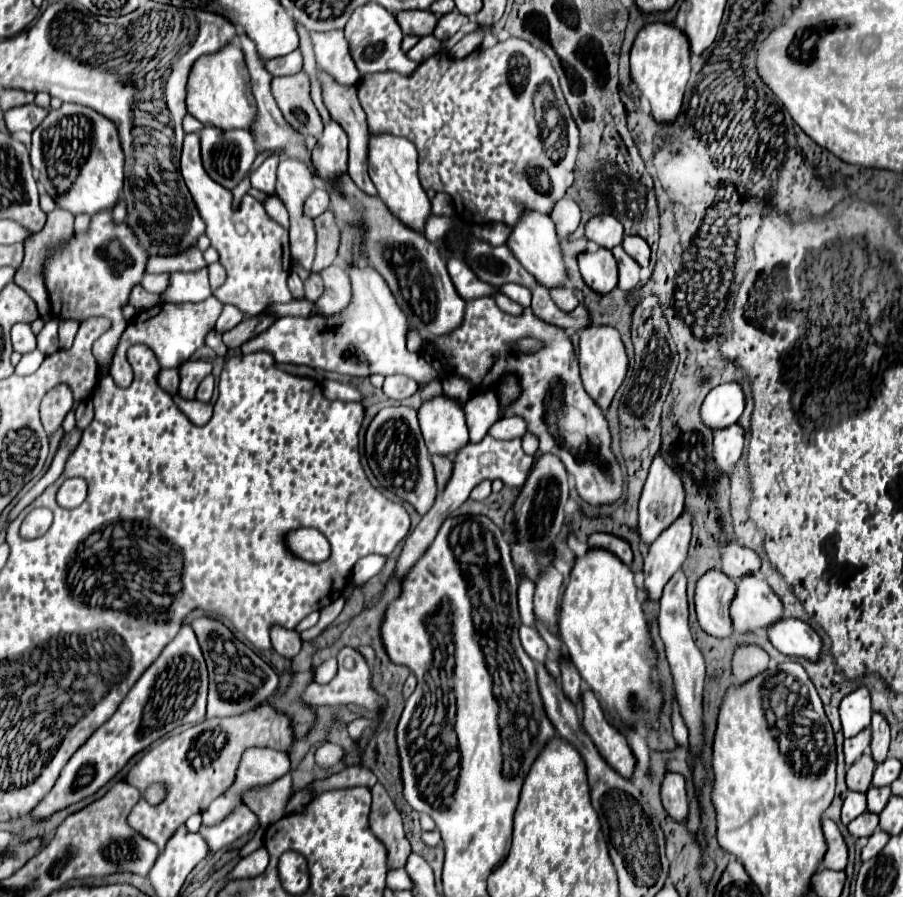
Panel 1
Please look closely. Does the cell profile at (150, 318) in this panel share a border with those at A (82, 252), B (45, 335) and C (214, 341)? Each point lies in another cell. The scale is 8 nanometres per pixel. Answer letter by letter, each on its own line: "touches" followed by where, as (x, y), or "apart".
A: touches (123, 330)
B: apart
C: touches (205, 335)

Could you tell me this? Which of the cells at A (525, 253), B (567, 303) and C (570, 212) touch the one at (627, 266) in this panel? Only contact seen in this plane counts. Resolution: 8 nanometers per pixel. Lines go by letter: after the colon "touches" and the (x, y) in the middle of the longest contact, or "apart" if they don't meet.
A: apart
B: apart
C: apart

